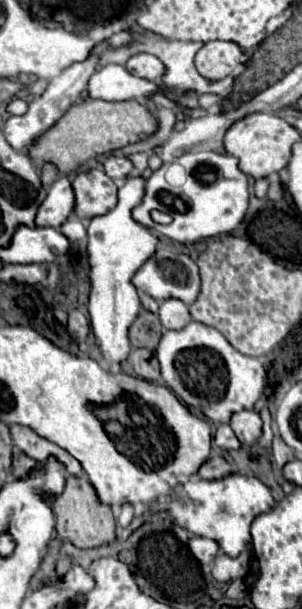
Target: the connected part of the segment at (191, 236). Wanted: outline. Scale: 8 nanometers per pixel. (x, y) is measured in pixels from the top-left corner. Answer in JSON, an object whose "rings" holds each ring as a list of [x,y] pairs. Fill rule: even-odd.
{"rings":[[[185,152],[177,158],[179,164],[185,168],[185,184],[183,186],[171,186],[165,180],[165,164],[153,172],[153,176],[145,184],[145,198],[143,202],[133,210],[133,218],[157,230],[165,238],[171,238],[173,242],[199,242],[203,238],[219,236],[219,234],[231,234],[243,220],[247,212],[249,202],[249,184],[247,176],[237,168],[237,158],[231,154],[217,154],[217,152]],[[161,210],[173,216],[173,222],[167,226],[159,226],[151,222],[149,212]]]}

